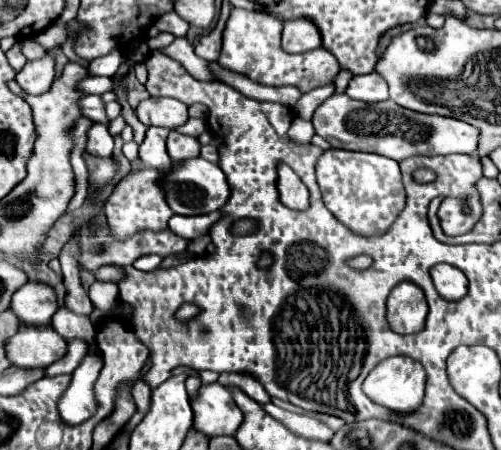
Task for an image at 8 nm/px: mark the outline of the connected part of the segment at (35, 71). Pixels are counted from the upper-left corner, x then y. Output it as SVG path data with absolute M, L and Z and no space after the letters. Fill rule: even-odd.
M47 50L45 56L39 60L29 60L17 74L19 86L29 94L47 92L53 78L55 78L55 56L51 54L51 50Z

